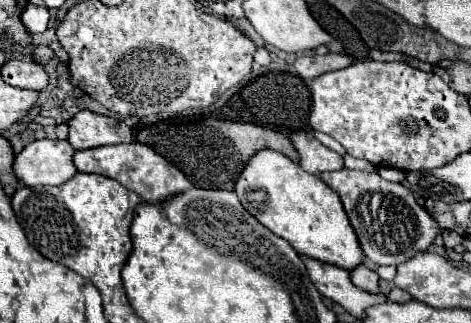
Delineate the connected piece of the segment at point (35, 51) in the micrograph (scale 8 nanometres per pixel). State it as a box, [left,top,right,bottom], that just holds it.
[31,45,53,65]

